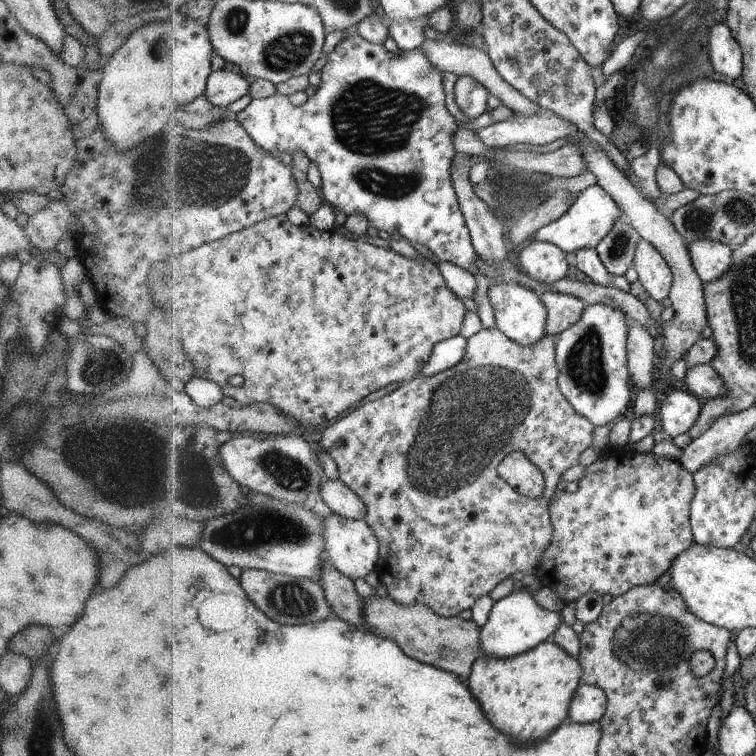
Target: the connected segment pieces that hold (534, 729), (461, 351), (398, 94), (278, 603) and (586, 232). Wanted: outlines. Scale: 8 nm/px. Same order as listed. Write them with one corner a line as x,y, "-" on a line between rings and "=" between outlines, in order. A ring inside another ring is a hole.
551,639
508,658
490,658
482,651
475,660
467,686
498,732
514,738
520,746
534,746
568,720
568,709
582,672
578,658
570,656
=
462,335
440,340
432,348
430,358
422,364
418,377
434,376
434,374
438,374
442,370
456,366
464,358
464,354
466,354
466,344
468,344
468,340
=
357,28
348,30
346,38
336,46
335,50
326,59
322,67
322,86
318,87
316,94
310,96
302,106
295,106
290,102
288,95
276,93
274,96
266,99
253,99
252,102
238,114
238,118
256,144
264,150
268,150
272,156
281,158
283,152
294,155
295,152
304,152
320,171
322,176
322,191
326,203
330,204
335,211
344,212
346,216
354,214
366,214
370,221
370,226
376,228
382,234
385,231
390,232
394,237
408,239
412,242
418,242
427,246
439,260
450,261
454,266
466,270
476,278
476,292
474,292
474,302
476,303
476,314
480,318
483,329
492,329
496,327
496,318
494,318
494,308
488,298
488,288
492,280
486,278
478,266
476,266
477,253
471,240
471,232
464,220
463,211
459,206
459,198
456,196
455,185
452,184
452,168
450,162
454,160
454,148
452,148
452,132
458,128
454,118
444,106
445,92
442,90
442,74
440,70
428,60
424,48
416,47
414,50
401,50
398,54
393,54
386,48
385,44
374,44
373,41
366,40
=
260,568
243,571
241,581
248,594
256,600
256,604
282,624
296,626
296,624
317,623
333,618
336,613
321,581
312,578
301,579
298,575
277,574
=
590,186
580,191
579,194
576,202
570,206
570,210
562,218
540,227
533,238
542,242
552,242
573,256
582,248
595,248
597,244
600,244
604,240
604,236
608,236
608,232
612,230
616,220
624,217
622,208
602,186

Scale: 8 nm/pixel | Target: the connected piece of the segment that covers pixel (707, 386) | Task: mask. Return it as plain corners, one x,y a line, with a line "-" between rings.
711,364
688,368
684,386
703,402
716,400
716,398
728,398
728,388
726,388
724,380
720,380

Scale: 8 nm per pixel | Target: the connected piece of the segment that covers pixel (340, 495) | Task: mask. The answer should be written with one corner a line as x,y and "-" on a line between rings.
325,476
320,497
332,512
342,514
346,519
366,520
368,516
368,508
364,500
341,477
330,479

